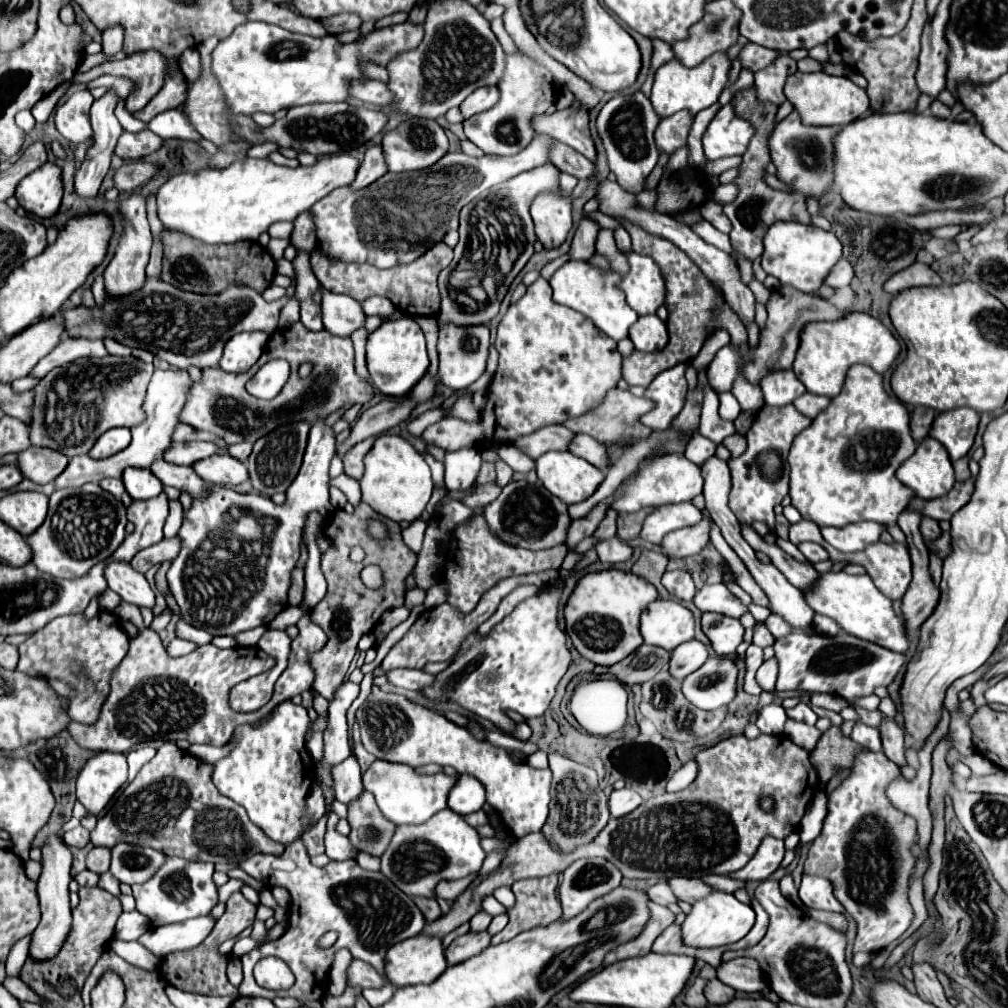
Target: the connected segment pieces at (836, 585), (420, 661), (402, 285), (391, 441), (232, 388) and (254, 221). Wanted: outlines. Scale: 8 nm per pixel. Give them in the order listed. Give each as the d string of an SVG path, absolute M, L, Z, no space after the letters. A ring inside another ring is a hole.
M827 572L819 576L819 588L815 592L805 594L807 604L819 614L831 616L841 624L841 628L857 638L871 640L883 648L891 648L893 652L907 652L911 640L907 636L905 620L893 610L893 602L873 584L871 576L849 576L845 572Z
M529 574L529 576L511 576L511 578L505 578L505 580L499 580L491 590L487 590L481 596L477 608L471 614L467 614L467 616L459 616L459 612L455 612L449 604L441 604L437 608L425 610L415 620L415 624L409 628L409 632L389 650L389 654L385 656L385 660L381 664L383 670L387 672L387 670L393 670L393 668L423 668L427 662L445 662L445 660L451 660L453 654L457 652L463 636L475 632L485 620L489 620L495 614L501 598L507 596L507 592L511 588L527 582L531 576L533 574Z
M445 242L433 244L415 262L397 264L387 270L373 268L369 264L359 264L359 262L341 262L327 256L319 248L311 252L313 272L325 290L347 294L347 296L353 296L355 300L365 300L369 296L385 296L395 304L397 310L401 310L407 316L437 316L439 314L441 294L437 288L437 276L443 268L449 266L451 260L453 260L453 248L449 248Z
M381 434L369 454L365 456L365 474L359 480L361 484L361 494L363 500L379 514L395 520L395 522L413 522L417 520L431 494L433 494L433 480L431 480L431 470L423 456L415 450L415 446L397 436L397 434Z
M301 322L291 326L289 330L277 330L269 344L267 350L263 352L261 360L257 360L255 366L251 366L249 372L243 374L229 374L221 368L203 368L201 382L193 382L187 388L187 400L185 406L179 414L179 420L211 432L225 440L225 444L237 444L237 442L255 442L267 432L275 430L277 426L283 426L287 422L295 420L307 420L309 424L315 424L315 416L323 416L323 412L331 414L343 404L365 404L373 396L373 388L369 382L361 380L355 374L353 362L355 362L355 352L353 352L353 342L349 336L341 338L335 336L327 330L321 332L311 332L303 328ZM273 358L283 358L291 366L291 376L283 390L273 398L273 400L259 400L247 394L245 382L269 360ZM303 362L313 362L315 372L307 380L299 380L297 368Z
M331 154L319 158L313 166L285 168L277 166L271 160L249 158L243 164L231 164L223 170L199 170L199 172L181 172L171 176L157 192L157 216L165 230L175 230L197 238L205 244L229 244L239 240L257 240L273 222L289 220L293 222L303 210L309 210L317 200L327 196L339 186L349 186L355 178L359 162L349 154Z

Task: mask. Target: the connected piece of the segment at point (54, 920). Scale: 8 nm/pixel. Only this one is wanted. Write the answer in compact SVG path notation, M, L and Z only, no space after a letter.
M51 834L47 842L41 848L43 854L43 870L37 882L37 894L39 894L39 904L41 904L41 922L33 930L33 940L29 946L29 954L35 956L35 960L49 960L59 952L63 946L63 940L67 938L67 932L71 928L71 906L69 906L69 882L71 882L71 864L73 864L73 854L65 840L59 834Z

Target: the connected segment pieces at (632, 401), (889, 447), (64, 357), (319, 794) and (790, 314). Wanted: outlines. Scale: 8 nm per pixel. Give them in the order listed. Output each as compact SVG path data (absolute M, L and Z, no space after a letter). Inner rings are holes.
M611 388L609 392L607 392L607 396L603 398L603 402L597 406L597 408L593 408L593 410L589 410L587 414L583 414L583 416L577 416L577 418L569 418L569 420L565 420L563 424L565 424L565 428L569 428L571 432L583 432L583 434L589 434L589 436L593 436L595 440L599 440L599 442L619 442L619 440L623 440L623 438L627 438L627 436L631 436L631 438L635 438L635 440L641 440L641 438L647 438L649 434L651 434L651 430L647 430L645 426L641 426L639 424L639 416L641 414L645 414L645 412L649 412L653 408L653 402L651 400L647 400L647 398L637 398L637 396L633 396L631 392L627 392L627 390L619 390L619 388Z
M855 364L847 372L843 392L793 440L789 452L791 504L803 518L819 526L841 528L861 520L875 520L889 530L893 540L903 542L905 536L897 518L913 498L913 492L897 480L895 472L915 448L907 408L885 392L882 375ZM855 414L861 414L861 422L853 430L849 422Z
M61 340L45 358L39 360L39 364L31 370L29 376L43 378L51 368L57 368L59 364L71 364L71 360L77 360L79 356L107 356L107 348L101 340Z
M313 784L307 796L305 808L309 824L305 824L303 832L285 846L281 856L273 854L253 854L247 860L239 862L239 868L245 870L255 880L267 886L283 886L291 892L291 906L289 906L289 926L285 934L275 940L253 948L249 954L241 956L243 962L243 982L239 986L241 996L291 996L301 1000L321 1000L327 990L327 972L333 964L333 954L339 948L349 948L353 958L369 962L377 972L385 972L385 954L387 950L403 942L407 938L417 936L427 920L421 916L421 910L415 906L413 898L399 890L391 880L387 880L381 872L367 872L361 870L355 860L345 862L329 862L327 866L319 868L313 866L303 844L303 834L309 832L315 822L325 814L325 796L319 784ZM327 932L337 932L339 938L331 948L319 948L319 938ZM265 956L279 956L287 962L291 972L295 974L295 984L289 990L273 992L261 988L253 978L253 966Z
M783 284L779 290L773 290L767 302L767 322L765 328L759 334L759 344L755 348L749 346L749 342L741 344L741 346L733 346L727 344L723 346L715 360L709 364L707 368L707 380L711 384L711 388L721 394L721 392L731 392L735 380L739 376L743 376L747 382L751 384L759 384L769 372L773 370L791 370L793 368L793 360L795 360L795 352L799 348L799 340L801 340L801 330L809 324L809 322L823 322L823 320L841 320L845 316L845 312L837 310L829 300L817 296L817 294L805 294L795 290L789 284Z

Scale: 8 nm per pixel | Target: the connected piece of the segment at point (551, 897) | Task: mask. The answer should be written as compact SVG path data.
M559 876L527 878L515 882L511 888L517 902L507 912L509 924L491 938L493 944L507 942L525 930L547 926L561 916L561 902L557 894Z

